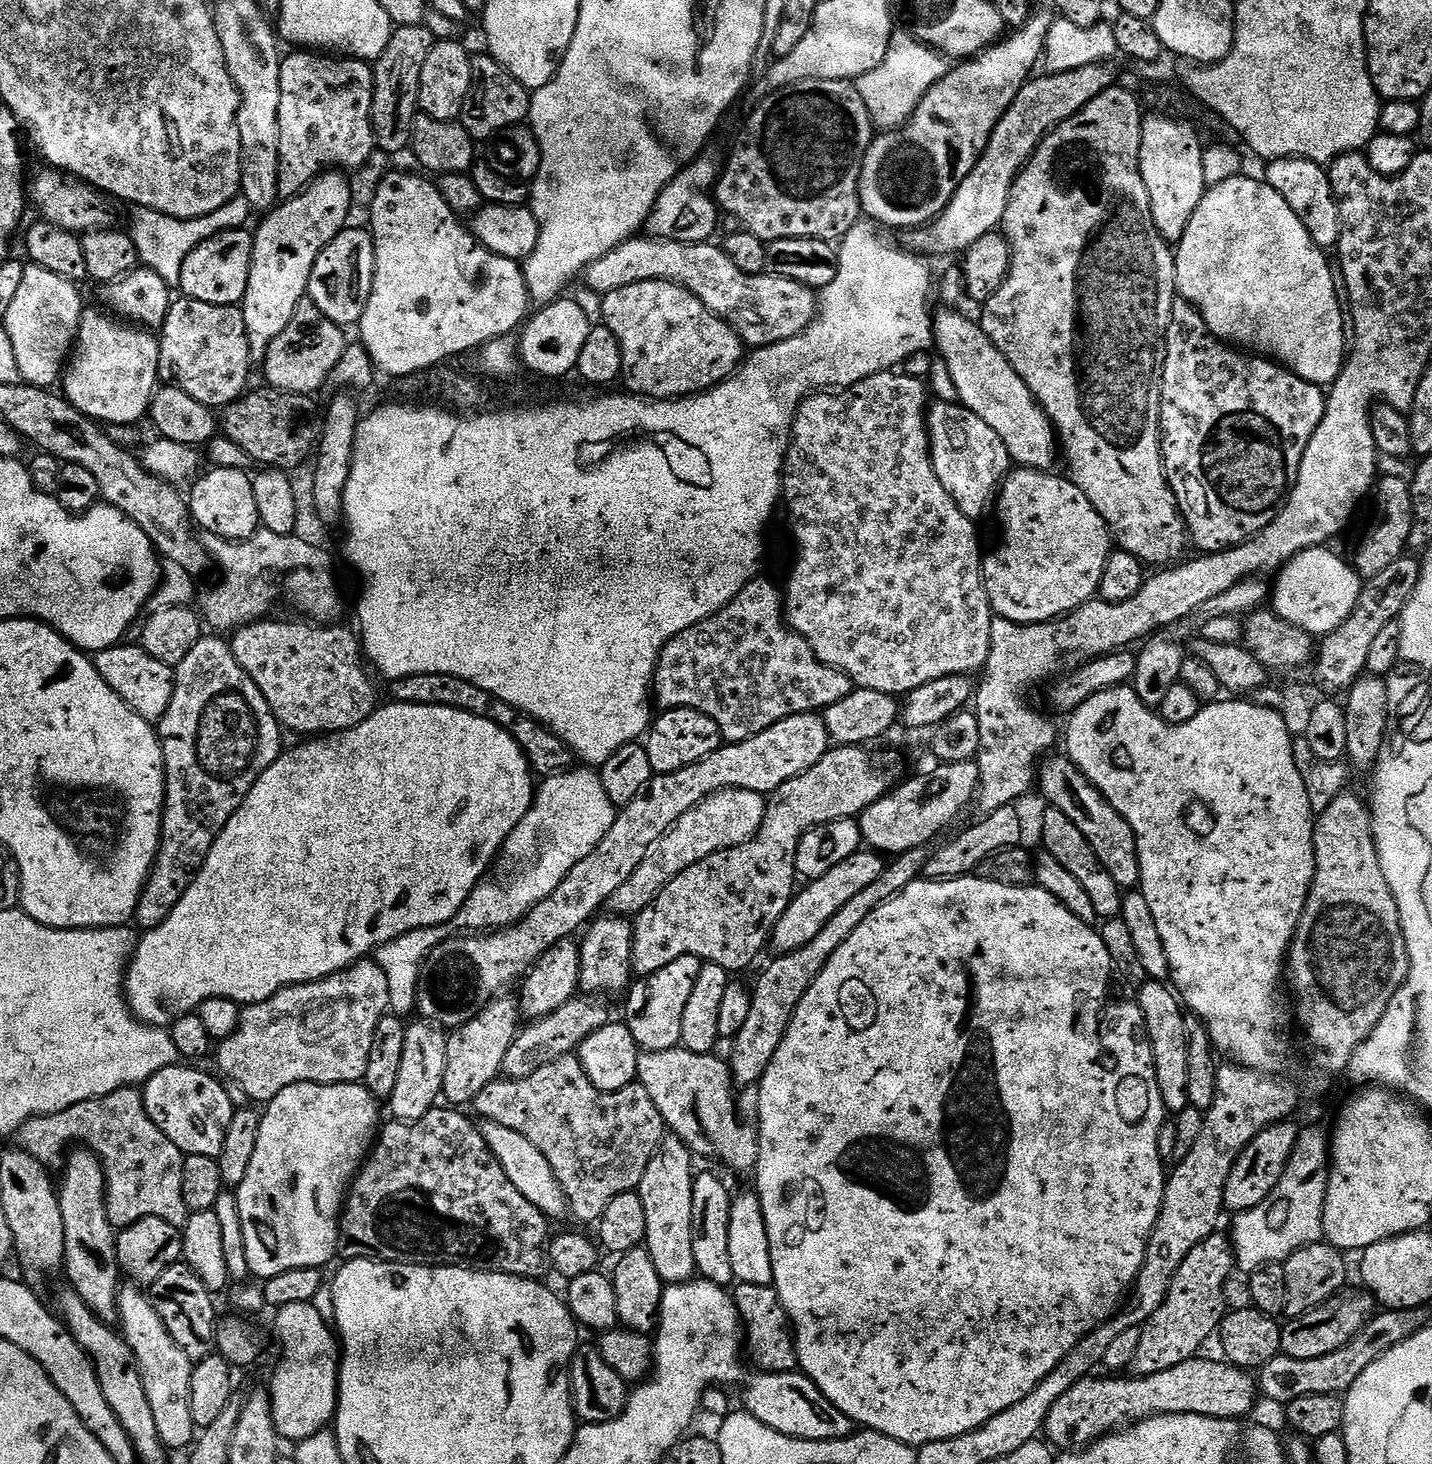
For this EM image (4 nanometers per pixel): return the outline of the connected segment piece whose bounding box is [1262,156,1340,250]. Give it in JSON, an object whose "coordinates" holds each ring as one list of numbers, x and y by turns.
{"coordinates":[[1291,156,1267,161,1268,168,1262,173,1263,179,1290,205,1290,210,1298,214,1298,222,1306,226,1306,234,1314,238,1314,242,1325,250,1335,249,1340,242,1340,215,1338,202,1334,198,1334,190,1330,186,1328,168,1315,164,1305,156]]}

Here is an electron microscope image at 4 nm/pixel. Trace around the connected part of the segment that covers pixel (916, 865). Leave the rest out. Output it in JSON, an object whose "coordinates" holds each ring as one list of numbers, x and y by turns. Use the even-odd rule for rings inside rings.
{"coordinates":[[923,847,899,853,895,858,889,859,885,863,882,875,872,885,866,886,866,890,860,891,855,898,850,898,846,906,840,907,838,914,834,914,834,918,830,918,830,922,826,922,826,926,822,926,820,933,811,942,806,942,802,950,777,955,772,958,776,960,765,966,764,973,757,978,752,988,750,1014,746,1017,742,1030,738,1030,734,1038,730,1067,732,1079,737,1085,759,1085,760,1079,766,1074,766,1066,770,1066,770,1058,774,1058,774,1050,778,1050,794,1018,794,1010,798,1010,798,1002,802,1002,806,990,810,990,818,974,822,974,834,950,838,950,838,946,842,946,842,942,846,942,846,938,850,938,850,934,854,934,854,930,858,930,858,926,862,926,862,922,866,922,866,918,870,918,870,914,874,914,878,906,906,890,910,882,921,879,929,855,929,849]]}

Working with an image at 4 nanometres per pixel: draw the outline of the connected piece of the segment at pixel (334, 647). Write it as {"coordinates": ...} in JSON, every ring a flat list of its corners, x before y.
{"coordinates":[[311,618,272,619,255,620,253,624,235,629,233,636,236,637,231,637,230,643,242,670,246,670,248,677,262,690,281,729,305,732,305,737,315,738,329,732,350,730,366,722,366,718,376,712,376,684,368,673,369,665,366,663,362,641,353,629,351,632,343,628,340,622,317,622]]}

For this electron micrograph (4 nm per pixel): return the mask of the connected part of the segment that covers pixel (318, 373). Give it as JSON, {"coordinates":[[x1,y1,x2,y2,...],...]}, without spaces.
{"coordinates":[[305,298,294,310,294,318,266,350,262,367,267,387,277,388,279,392,302,394,315,397,320,387,328,384,328,376,338,366,342,354,348,348,349,337,344,337,345,329,341,325,321,317,314,301]]}

